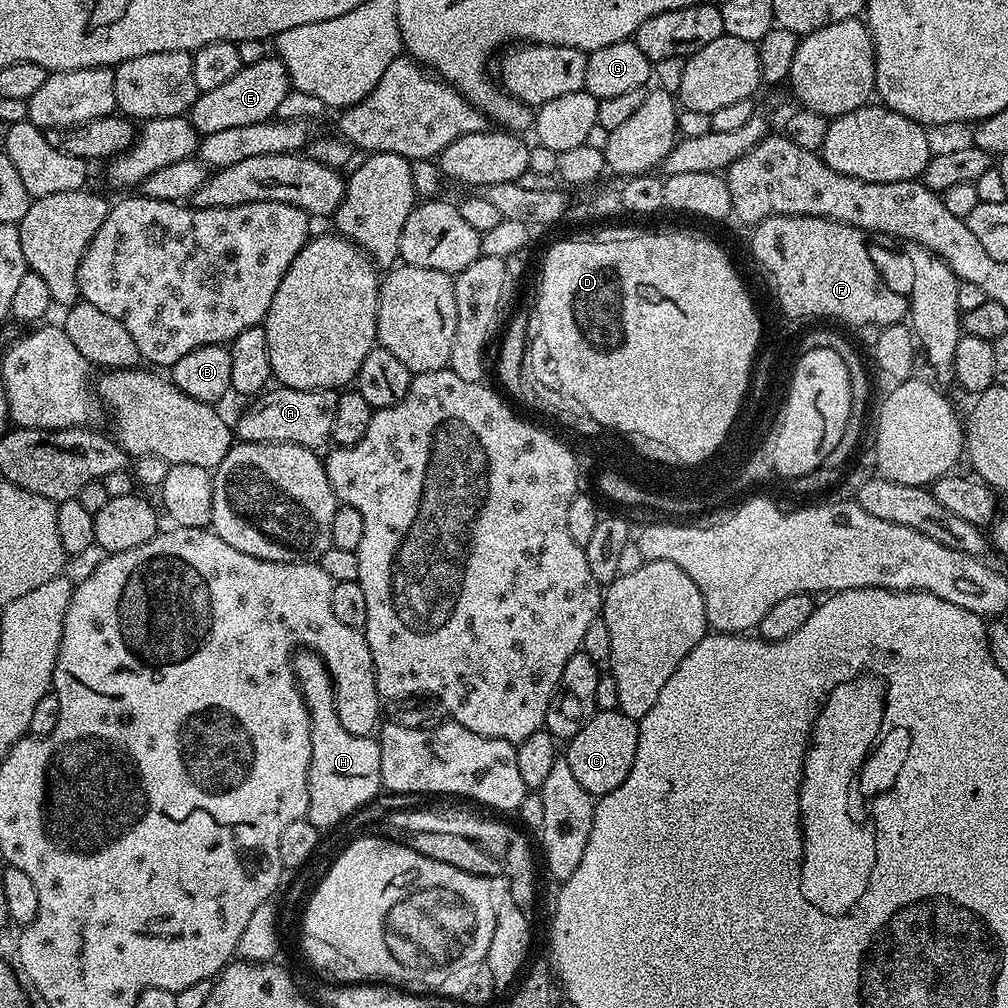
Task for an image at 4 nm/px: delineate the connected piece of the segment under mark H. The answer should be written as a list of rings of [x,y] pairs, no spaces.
[[[300,650],[292,657],[292,670],[304,696],[310,718],[310,770],[308,771],[308,815],[312,825],[321,830],[332,828],[347,816],[364,808],[376,795],[381,795],[382,754],[380,741],[372,736],[350,734],[342,726],[336,709],[336,685],[324,664],[323,656]]]

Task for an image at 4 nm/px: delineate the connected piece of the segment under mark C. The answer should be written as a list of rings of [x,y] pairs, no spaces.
[[[619,710],[614,712],[597,711],[596,715],[574,734],[574,738],[567,741],[566,758],[570,762],[570,770],[574,770],[574,778],[578,778],[582,790],[586,790],[594,798],[599,798],[610,794],[610,790],[618,790],[622,782],[626,782],[626,774],[630,774],[630,766],[634,766],[634,754],[638,750],[638,734],[640,725],[637,721],[632,720],[625,712]]]

